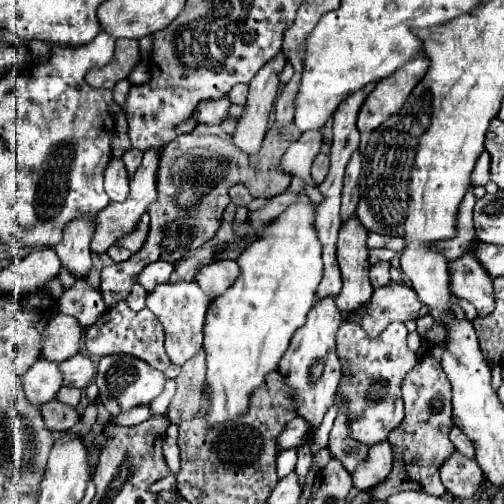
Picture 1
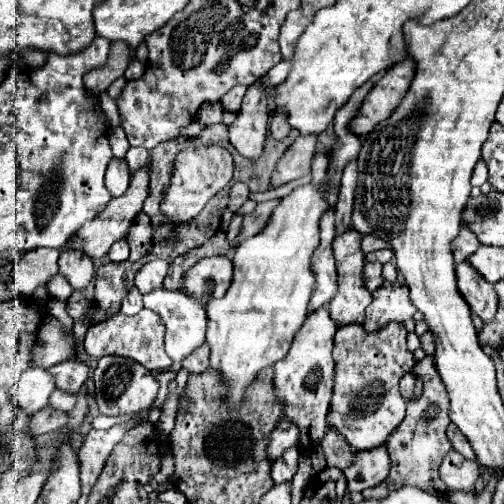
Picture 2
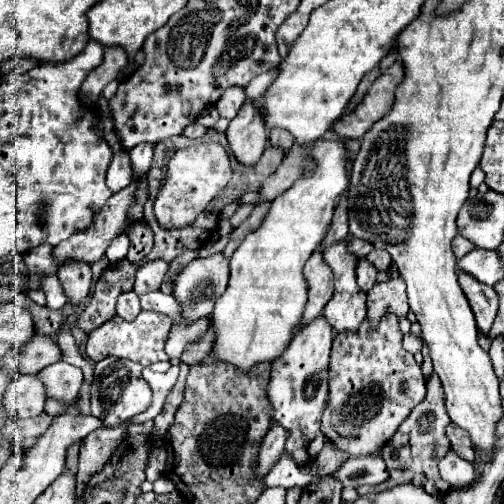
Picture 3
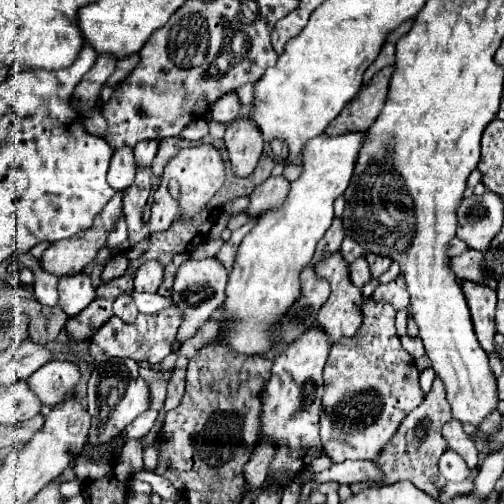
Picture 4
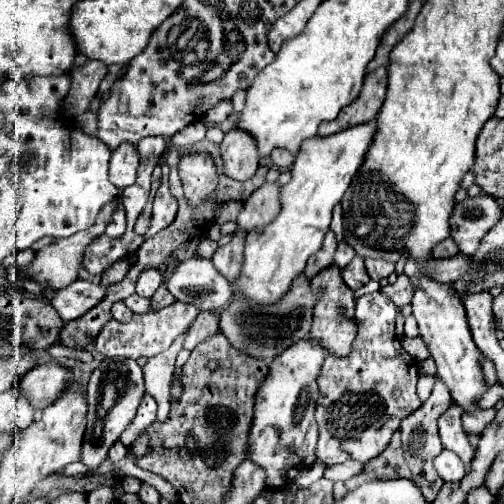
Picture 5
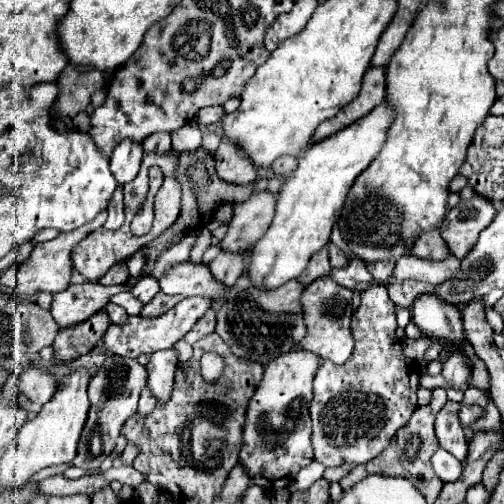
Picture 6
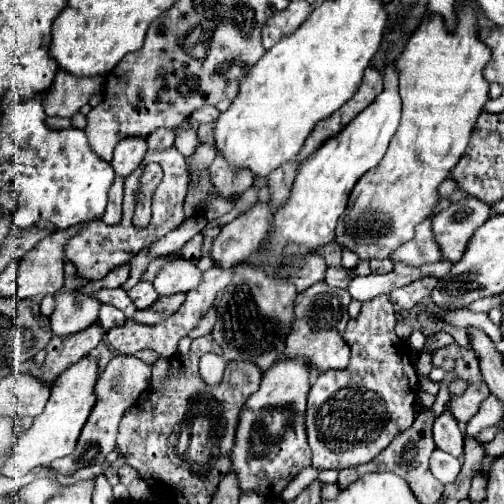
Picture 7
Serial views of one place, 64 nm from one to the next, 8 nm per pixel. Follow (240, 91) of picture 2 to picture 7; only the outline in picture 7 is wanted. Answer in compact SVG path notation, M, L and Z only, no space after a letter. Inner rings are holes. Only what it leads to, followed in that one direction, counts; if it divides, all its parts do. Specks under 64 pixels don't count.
M204 106L200 110L196 110L190 118L196 120L196 122L216 122L220 116L220 110L214 108L214 106Z

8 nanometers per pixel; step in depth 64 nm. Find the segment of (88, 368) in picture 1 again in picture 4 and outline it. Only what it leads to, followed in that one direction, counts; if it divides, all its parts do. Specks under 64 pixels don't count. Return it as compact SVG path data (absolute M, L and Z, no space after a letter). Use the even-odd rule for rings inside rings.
M52 360L44 364L44 368L38 368L28 378L28 384L32 384L32 390L40 396L42 404L56 406L74 396L80 376L80 368L74 362Z

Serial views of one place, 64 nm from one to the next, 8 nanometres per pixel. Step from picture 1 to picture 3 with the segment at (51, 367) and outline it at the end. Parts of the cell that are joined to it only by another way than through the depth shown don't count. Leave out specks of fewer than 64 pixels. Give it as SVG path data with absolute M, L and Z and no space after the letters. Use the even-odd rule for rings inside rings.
M38 374L18 376L6 390L4 406L8 418L30 418L44 410L46 386Z

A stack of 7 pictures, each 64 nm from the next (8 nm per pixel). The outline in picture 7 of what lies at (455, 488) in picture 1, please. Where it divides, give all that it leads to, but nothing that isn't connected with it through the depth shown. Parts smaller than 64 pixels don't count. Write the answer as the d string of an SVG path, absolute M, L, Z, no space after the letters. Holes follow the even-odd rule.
M434 450L430 456L430 470L442 484L452 484L460 474L462 462L442 450Z

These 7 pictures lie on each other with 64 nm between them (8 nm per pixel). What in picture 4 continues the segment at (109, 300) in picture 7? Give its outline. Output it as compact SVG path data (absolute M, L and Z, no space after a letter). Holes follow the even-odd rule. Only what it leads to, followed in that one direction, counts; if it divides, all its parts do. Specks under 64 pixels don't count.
M134 292L132 296L134 296L140 312L158 312L158 310L166 310L166 308L174 306L170 296L160 296L158 292L144 292L144 294Z

